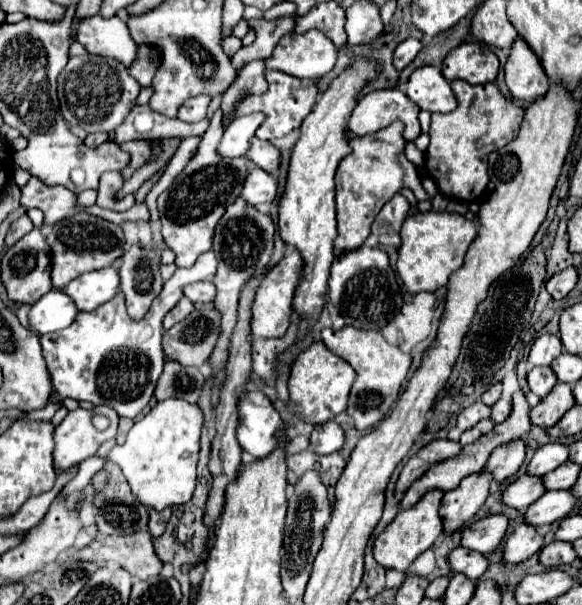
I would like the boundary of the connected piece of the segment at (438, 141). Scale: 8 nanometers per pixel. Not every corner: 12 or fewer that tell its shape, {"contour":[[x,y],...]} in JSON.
{"contour":[[453,80],[431,116],[425,174],[475,200],[487,156],[519,134],[523,108],[495,84]]}

